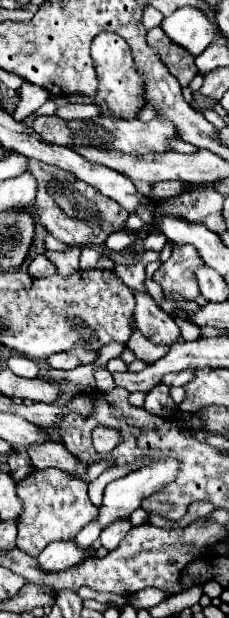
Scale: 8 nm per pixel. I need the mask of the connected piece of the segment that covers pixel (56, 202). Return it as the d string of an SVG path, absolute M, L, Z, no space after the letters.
M32 161L28 165L28 171L38 181L38 195L34 203L36 219L52 233L58 241L70 245L70 247L86 247L86 245L102 245L106 237L114 231L120 231L126 227L128 213L110 197L104 197L94 187L78 181L72 173L62 171L54 165Z

